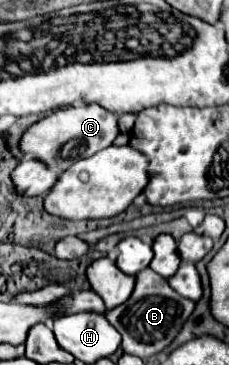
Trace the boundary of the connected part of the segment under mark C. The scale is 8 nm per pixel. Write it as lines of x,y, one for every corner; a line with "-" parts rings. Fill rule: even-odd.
90,103
90,105
82,105
82,107
62,107
62,109
52,111
50,115
46,115
44,119
40,119
38,123
30,125
24,131
18,147
24,155
32,155
34,159
42,161
48,169
58,169
60,167
60,171
64,171
66,165
70,165
72,161
92,157
94,153
110,147
112,141
116,139
116,135
118,135
116,115
102,109
100,105
-
66,143
78,145
76,157
68,157
68,155
62,153

